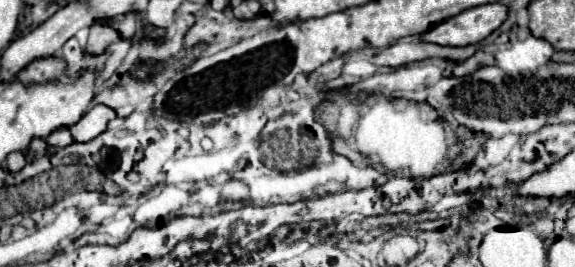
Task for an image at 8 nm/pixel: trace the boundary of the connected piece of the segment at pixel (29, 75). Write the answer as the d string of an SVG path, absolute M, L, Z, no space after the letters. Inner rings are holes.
M46 58L46 60L34 60L30 62L18 76L16 80L28 84L28 82L48 82L56 80L64 74L64 62L58 58Z

